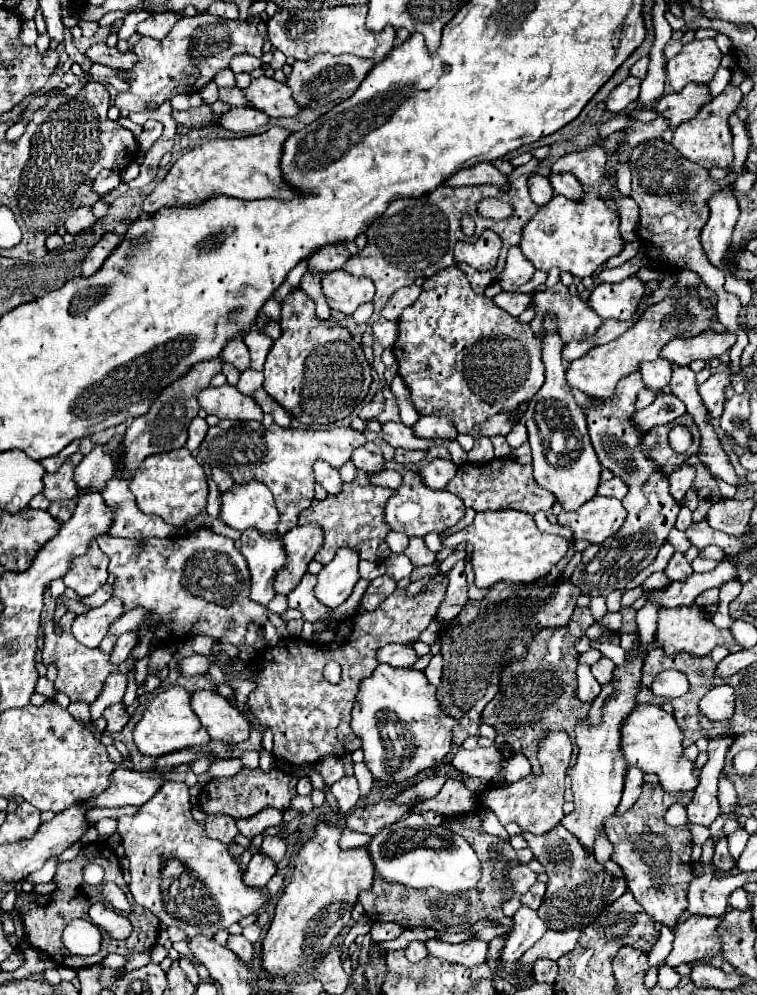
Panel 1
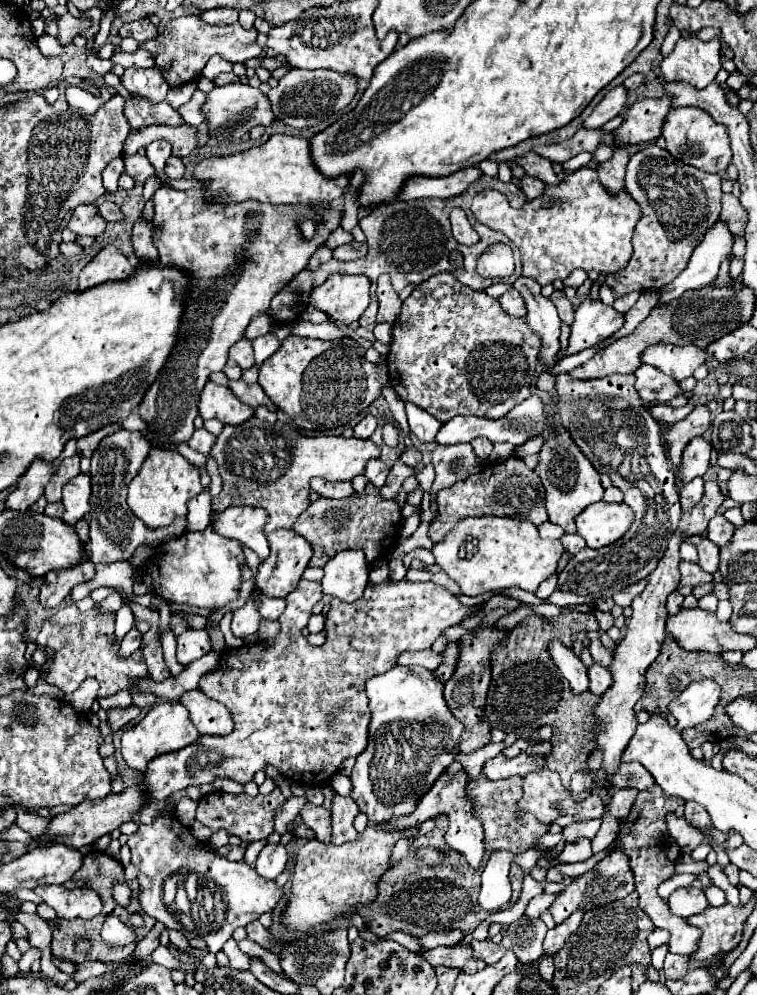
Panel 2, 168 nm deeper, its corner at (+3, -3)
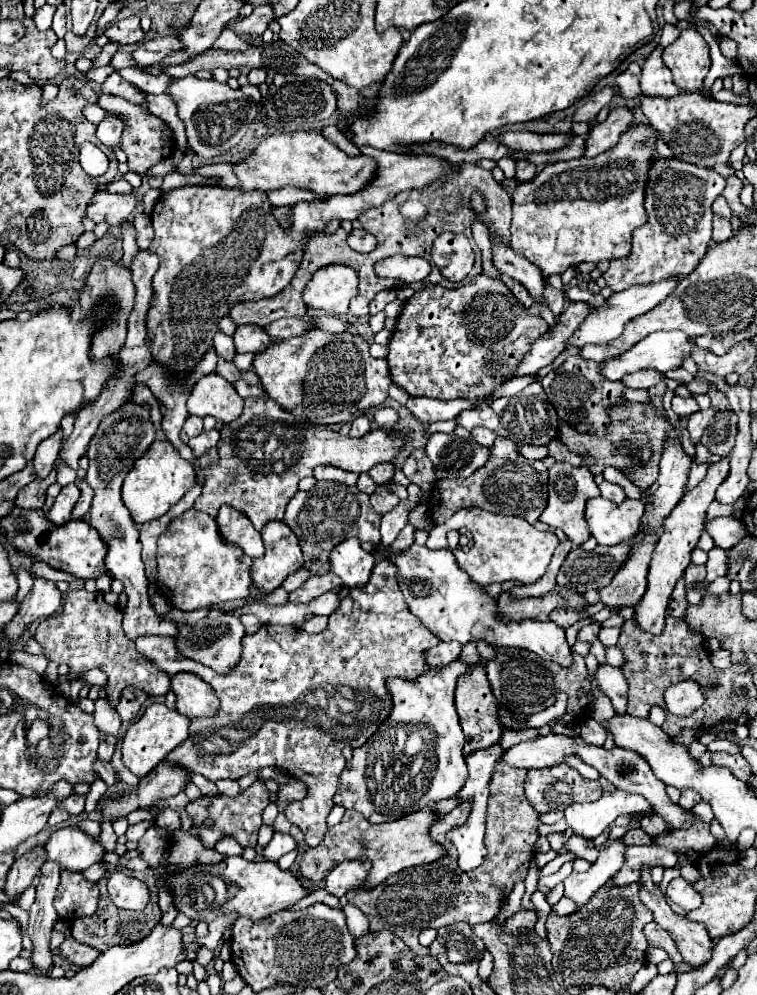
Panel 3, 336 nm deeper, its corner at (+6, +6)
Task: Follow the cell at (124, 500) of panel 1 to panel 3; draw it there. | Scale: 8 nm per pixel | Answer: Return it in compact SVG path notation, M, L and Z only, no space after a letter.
M128 403L128 405L122 405L120 409L116 409L114 413L110 413L108 417L104 417L104 421L100 423L96 435L92 437L92 441L88 445L88 453L86 453L90 459L86 481L94 489L94 499L92 499L88 521L100 533L100 539L108 547L106 567L112 571L114 579L120 579L124 583L124 591L128 595L128 605L124 607L122 627L124 627L124 633L128 639L136 639L140 635L176 637L176 633L178 633L178 625L174 621L162 621L148 603L148 593L146 593L148 581L144 577L144 563L140 559L142 545L138 541L138 527L132 521L130 511L126 509L126 505L122 503L122 497L120 497L122 483L124 483L128 471L132 469L134 461L144 455L144 451L152 445L154 439L156 439L156 431L154 431L154 425L150 423L150 413L136 403Z

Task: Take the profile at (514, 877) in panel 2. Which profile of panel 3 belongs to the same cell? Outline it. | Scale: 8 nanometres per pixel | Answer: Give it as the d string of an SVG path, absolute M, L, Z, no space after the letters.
M496 763L490 779L490 799L487 805L484 836L488 857L478 869L464 873L456 863L454 845L444 837L448 829L452 829L454 825L462 825L464 817L468 817L468 805L458 805L448 815L436 819L430 827L430 837L444 849L448 849L446 857L440 857L436 863L404 869L388 877L372 891L362 889L348 891L346 899L368 917L370 931L390 929L414 953L428 955L428 947L422 947L418 943L418 935L422 929L426 929L426 925L438 929L442 925L450 925L456 921L466 921L470 925L492 921L502 901L510 895L514 883L526 879L528 873L526 865L530 865L530 861L534 859L534 843L538 839L538 827L542 825L540 813L536 813L524 797L524 777L526 777L524 769L514 769Z

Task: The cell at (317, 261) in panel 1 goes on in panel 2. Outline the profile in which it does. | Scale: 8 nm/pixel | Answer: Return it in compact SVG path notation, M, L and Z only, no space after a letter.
M351 242L351 244L345 244L345 246L339 246L335 248L333 252L333 258L337 260L357 260L357 258L363 258L367 254L367 244L363 242Z

